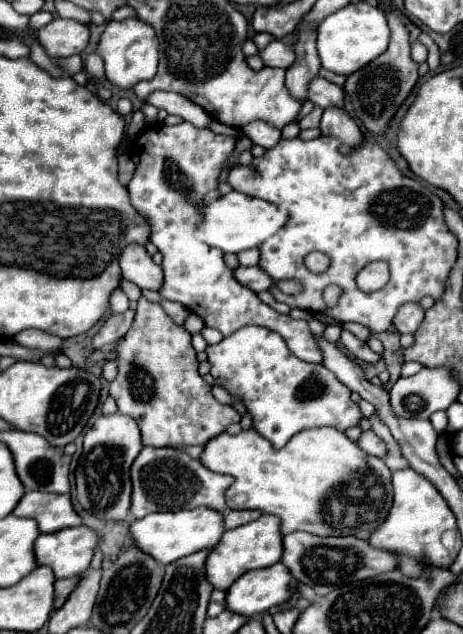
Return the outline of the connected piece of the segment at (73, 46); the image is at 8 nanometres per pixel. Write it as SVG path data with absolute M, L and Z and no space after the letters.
M56 17L38 31L38 41L52 59L70 57L86 49L90 41L90 29L80 21Z

